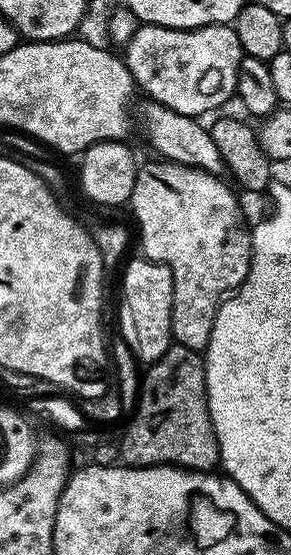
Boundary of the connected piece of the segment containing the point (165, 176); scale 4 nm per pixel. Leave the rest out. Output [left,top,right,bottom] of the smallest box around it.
[130,159,252,351]

